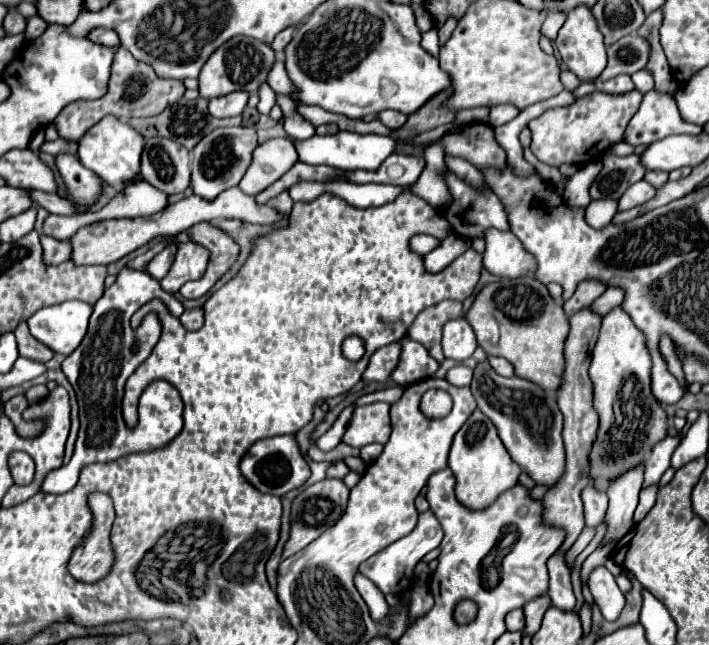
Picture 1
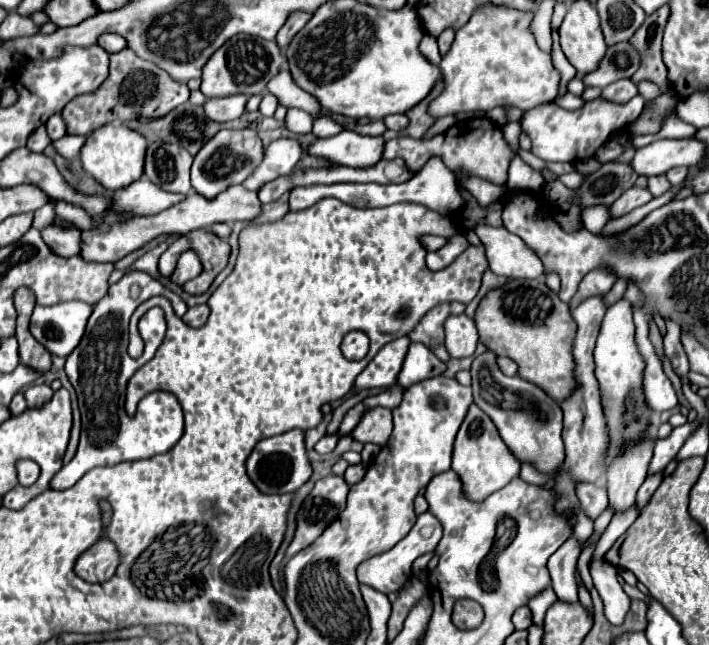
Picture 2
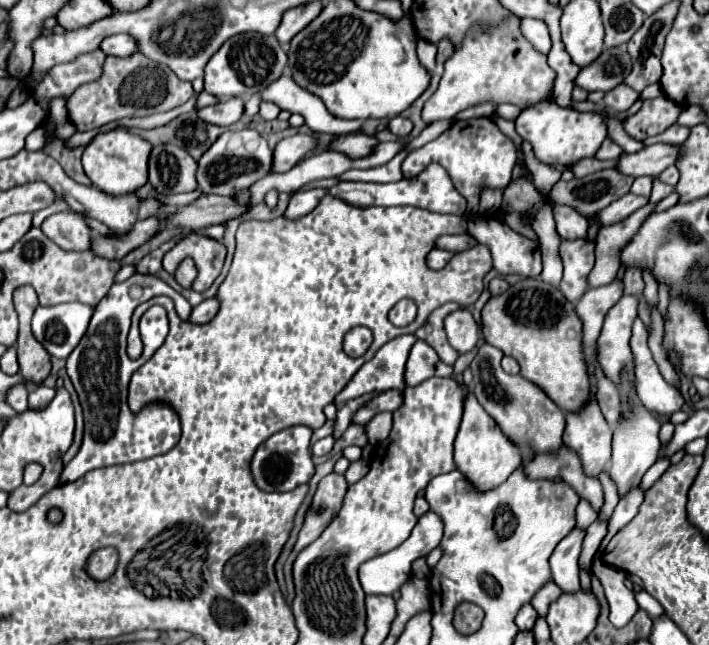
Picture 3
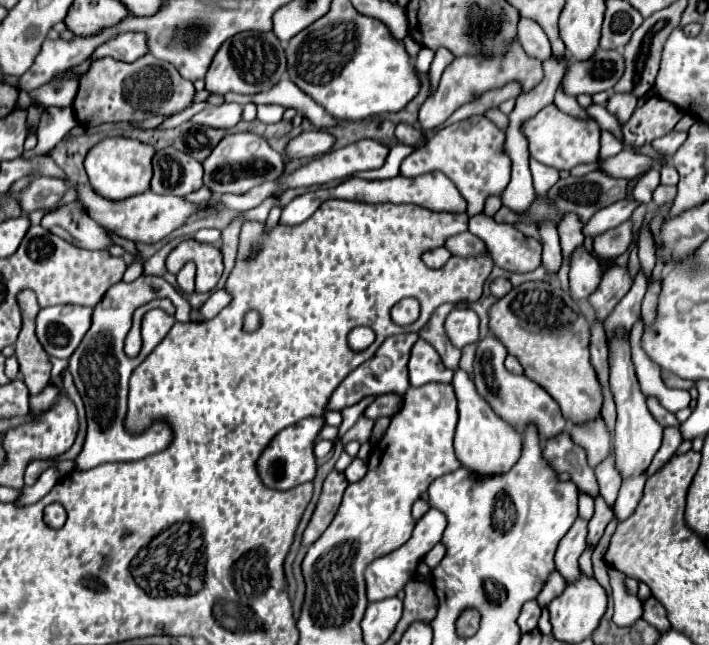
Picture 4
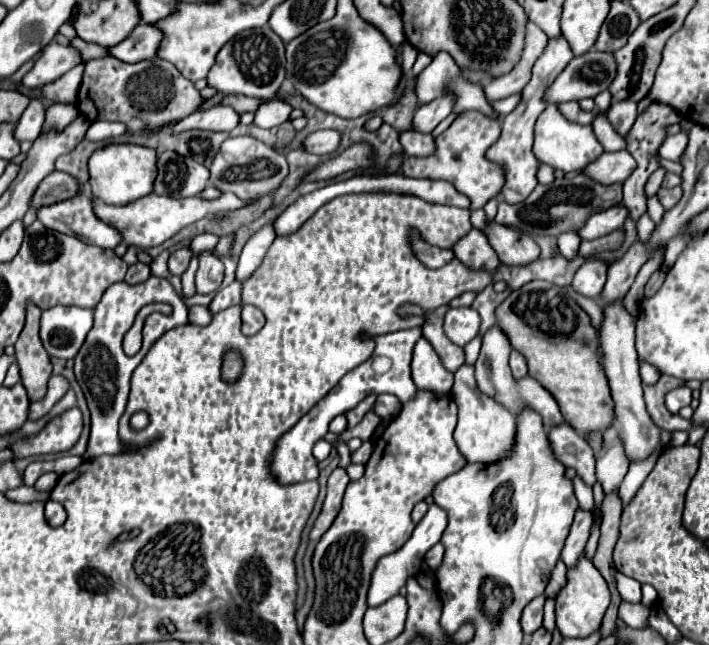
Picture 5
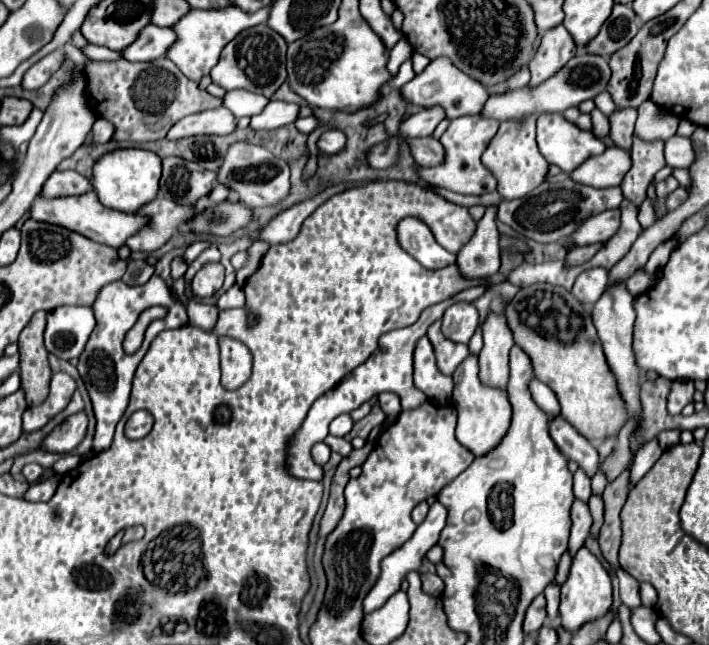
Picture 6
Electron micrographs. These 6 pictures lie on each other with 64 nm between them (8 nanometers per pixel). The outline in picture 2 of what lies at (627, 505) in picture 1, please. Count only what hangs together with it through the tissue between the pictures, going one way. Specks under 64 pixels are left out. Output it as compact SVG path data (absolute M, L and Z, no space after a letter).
M648 436L644 442L632 444L622 450L608 466L608 500L612 512L626 512L636 504L636 492L646 480L648 462L652 458L654 440Z

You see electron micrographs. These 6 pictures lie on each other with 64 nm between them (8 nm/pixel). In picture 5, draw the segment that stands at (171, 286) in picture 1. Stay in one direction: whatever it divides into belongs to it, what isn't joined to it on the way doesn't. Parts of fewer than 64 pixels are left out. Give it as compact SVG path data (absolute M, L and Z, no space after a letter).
M192 258L190 260L190 266L186 268L186 272L180 276L180 280L182 280L182 290L184 290L184 296L186 298L190 298L196 290L194 290L194 274L196 274L196 270L198 270L198 260L196 258Z

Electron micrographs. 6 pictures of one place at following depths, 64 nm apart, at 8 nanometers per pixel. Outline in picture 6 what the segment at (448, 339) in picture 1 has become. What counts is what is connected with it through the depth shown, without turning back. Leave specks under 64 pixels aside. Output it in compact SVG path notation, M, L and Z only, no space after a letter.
M458 302L450 306L442 316L444 336L448 336L454 342L462 342L462 344L468 344L478 324L480 324L478 310L474 308L474 304L466 304L466 302Z

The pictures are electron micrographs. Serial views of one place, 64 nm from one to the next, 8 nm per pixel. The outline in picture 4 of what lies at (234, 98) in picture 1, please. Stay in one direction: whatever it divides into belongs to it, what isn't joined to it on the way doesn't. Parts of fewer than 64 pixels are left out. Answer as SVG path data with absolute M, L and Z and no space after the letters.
M220 104L220 106L206 106L202 112L198 112L192 122L210 126L210 128L232 128L242 118L242 106L240 104Z

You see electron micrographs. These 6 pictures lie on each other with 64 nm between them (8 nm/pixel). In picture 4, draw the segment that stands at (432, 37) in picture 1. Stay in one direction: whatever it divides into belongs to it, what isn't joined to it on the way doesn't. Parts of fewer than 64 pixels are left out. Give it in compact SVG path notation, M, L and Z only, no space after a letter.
M422 46L420 52L418 52L418 56L416 56L416 70L420 72L422 78L428 76L428 70L430 70L432 58L434 58L434 50L428 50L426 46Z

